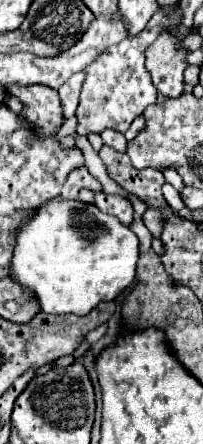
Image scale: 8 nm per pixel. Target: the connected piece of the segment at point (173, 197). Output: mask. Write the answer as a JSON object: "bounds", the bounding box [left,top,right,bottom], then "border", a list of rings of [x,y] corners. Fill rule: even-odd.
{"bounds":[162,183,182,208],"border":[[[165,183],[164,186],[162,186],[162,196],[166,198],[166,202],[172,206],[172,208],[182,208],[182,200],[180,200],[180,196],[178,196],[180,192],[178,190],[174,190],[172,186],[170,186],[169,183]]]}

